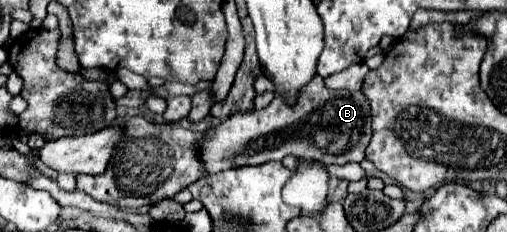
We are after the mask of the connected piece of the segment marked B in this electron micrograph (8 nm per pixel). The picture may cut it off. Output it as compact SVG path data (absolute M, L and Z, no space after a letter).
M315 75L297 93L295 103L287 103L283 97L275 97L271 105L261 111L253 109L249 113L235 113L217 127L209 129L207 137L199 143L199 149L209 173L237 165L281 161L285 155L343 165L349 161L363 161L371 137L371 105L365 93L327 89L323 77Z

